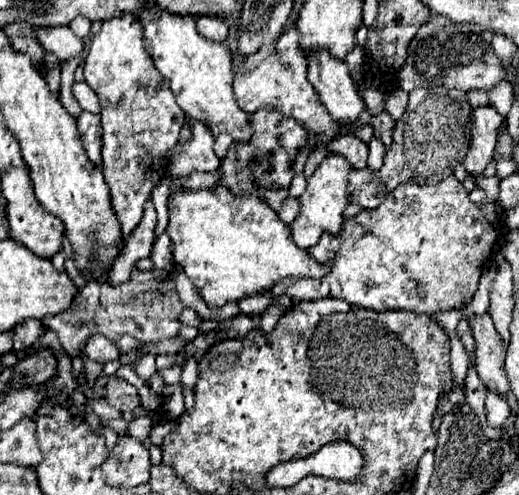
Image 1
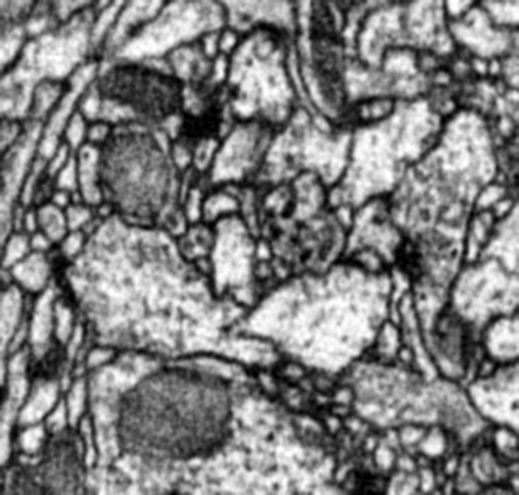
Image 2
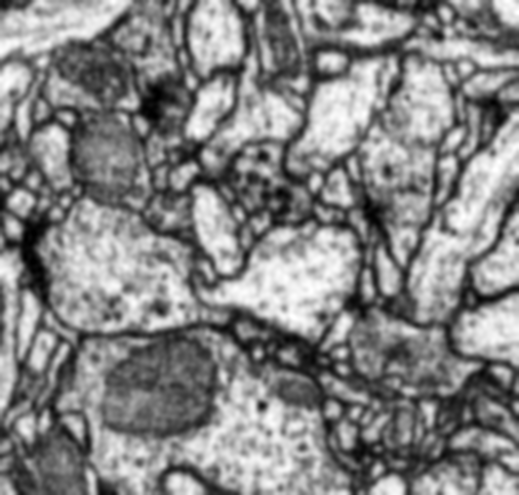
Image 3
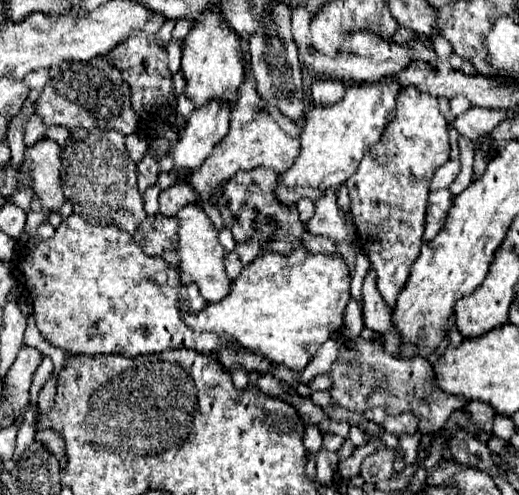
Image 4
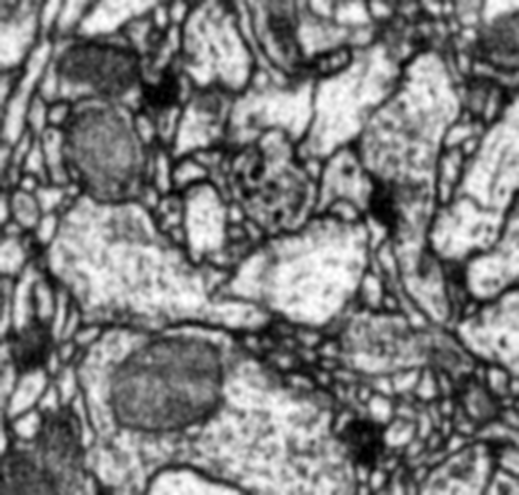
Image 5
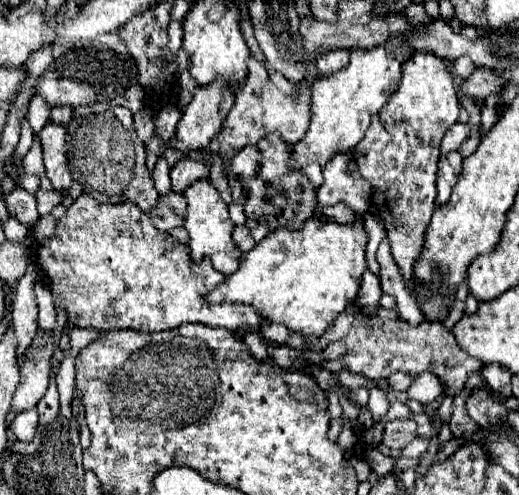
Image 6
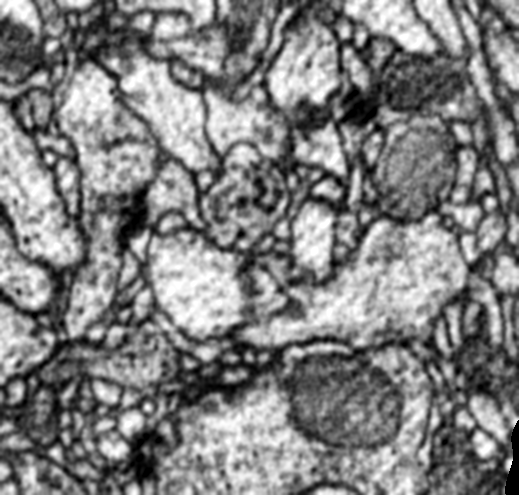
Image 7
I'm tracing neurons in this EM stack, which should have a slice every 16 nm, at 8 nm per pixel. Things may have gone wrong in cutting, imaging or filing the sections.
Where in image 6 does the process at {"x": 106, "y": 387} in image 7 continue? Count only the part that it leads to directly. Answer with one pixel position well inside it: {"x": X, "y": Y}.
{"x": 399, "y": 382}

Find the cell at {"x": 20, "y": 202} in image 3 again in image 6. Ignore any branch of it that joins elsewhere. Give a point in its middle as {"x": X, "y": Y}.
{"x": 20, "y": 203}

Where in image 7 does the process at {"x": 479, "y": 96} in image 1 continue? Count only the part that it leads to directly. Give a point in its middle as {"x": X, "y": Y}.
{"x": 463, "y": 136}

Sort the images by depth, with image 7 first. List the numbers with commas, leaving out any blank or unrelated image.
7, 5, 2, 6, 1, 4, 3

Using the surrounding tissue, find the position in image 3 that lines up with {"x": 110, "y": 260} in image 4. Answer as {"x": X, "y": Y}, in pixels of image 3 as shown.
{"x": 122, "y": 239}

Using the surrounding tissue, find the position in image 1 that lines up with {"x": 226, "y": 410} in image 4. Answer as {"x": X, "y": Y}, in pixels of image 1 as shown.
{"x": 279, "y": 356}

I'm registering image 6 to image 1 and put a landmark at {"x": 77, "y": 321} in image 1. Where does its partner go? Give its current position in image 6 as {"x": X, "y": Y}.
{"x": 449, "y": 362}

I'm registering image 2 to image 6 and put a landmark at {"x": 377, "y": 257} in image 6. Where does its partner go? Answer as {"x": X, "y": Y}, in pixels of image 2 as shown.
{"x": 399, "y": 308}

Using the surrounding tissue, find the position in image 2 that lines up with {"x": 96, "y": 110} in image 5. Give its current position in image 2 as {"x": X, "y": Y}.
{"x": 135, "y": 133}

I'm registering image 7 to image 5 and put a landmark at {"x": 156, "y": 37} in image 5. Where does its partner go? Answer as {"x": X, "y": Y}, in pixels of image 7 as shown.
{"x": 364, "y": 55}

